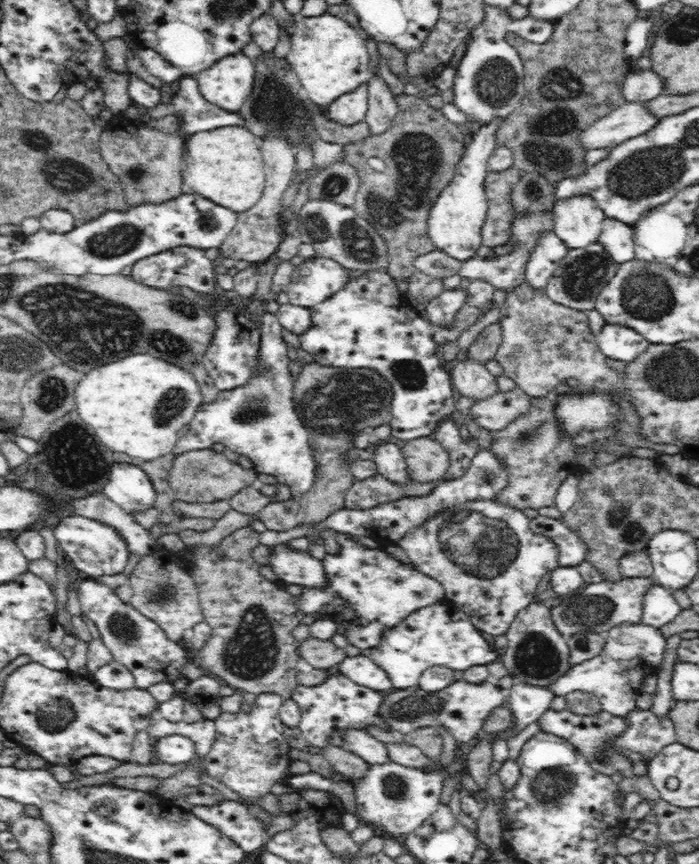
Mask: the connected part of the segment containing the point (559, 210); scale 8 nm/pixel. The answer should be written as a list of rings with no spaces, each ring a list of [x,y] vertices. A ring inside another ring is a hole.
[[[590,196],[557,202],[552,209],[552,231],[569,249],[584,248],[599,240],[607,216]]]

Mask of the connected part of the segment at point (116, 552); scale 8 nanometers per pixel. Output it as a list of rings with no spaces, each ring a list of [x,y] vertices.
[[[68,515],[60,519],[60,524],[53,528],[54,537],[58,540],[59,550],[64,550],[64,559],[70,566],[78,568],[88,578],[97,579],[102,576],[121,574],[128,562],[130,551],[119,530],[102,521],[88,520],[88,517]]]

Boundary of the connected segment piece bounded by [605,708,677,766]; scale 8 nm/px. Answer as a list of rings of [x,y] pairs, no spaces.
[[[650,709],[636,710],[624,717],[625,730],[605,742],[612,750],[628,759],[631,766],[638,762],[650,764],[664,747],[677,742],[671,719],[658,718]]]

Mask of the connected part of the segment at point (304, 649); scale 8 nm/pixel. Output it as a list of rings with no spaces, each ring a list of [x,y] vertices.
[[[308,637],[300,643],[300,658],[304,658],[314,669],[331,670],[344,662],[346,657],[344,650],[330,640]]]

